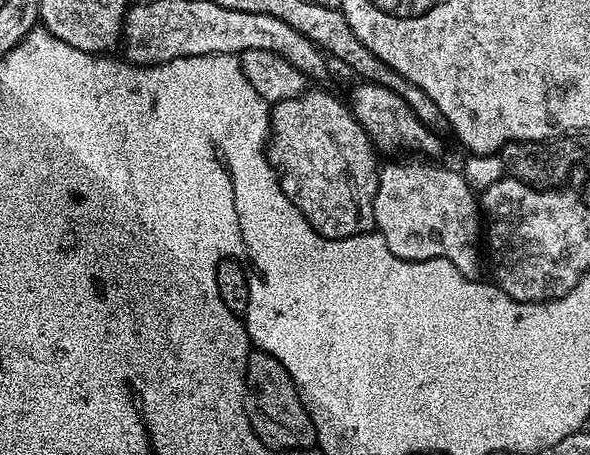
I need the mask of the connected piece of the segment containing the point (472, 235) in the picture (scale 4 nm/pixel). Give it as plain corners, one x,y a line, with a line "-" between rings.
420,160
424,162
392,162
389,166
386,164
380,166
380,179
378,180
378,192
374,196
374,220
375,229
386,240
388,250
394,252
394,256
405,258
407,262
430,262
434,258
445,258
454,263
458,272
462,272
468,278
476,278
480,270
480,256
482,260
482,213
478,205
478,194
473,187
468,185
464,179
463,173
459,169
447,170
444,166
431,166
431,161

